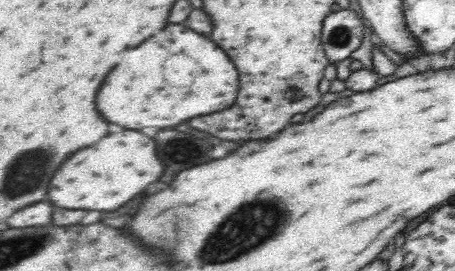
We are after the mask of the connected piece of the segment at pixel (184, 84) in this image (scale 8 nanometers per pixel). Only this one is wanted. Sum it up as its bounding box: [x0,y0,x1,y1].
[98,24,241,130]

